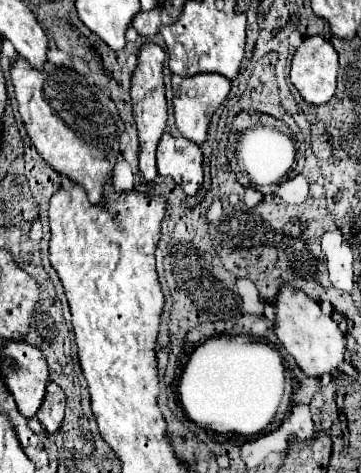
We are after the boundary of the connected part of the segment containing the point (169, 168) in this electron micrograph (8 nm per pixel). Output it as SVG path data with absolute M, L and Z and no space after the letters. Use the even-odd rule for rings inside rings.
M165 133L157 145L157 171L175 179L189 197L195 195L203 183L203 155L199 145Z

